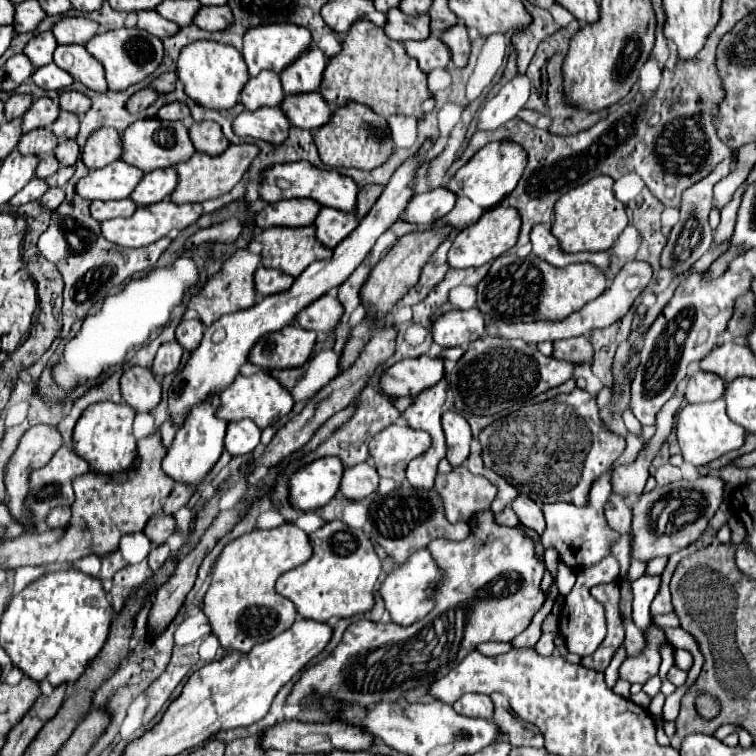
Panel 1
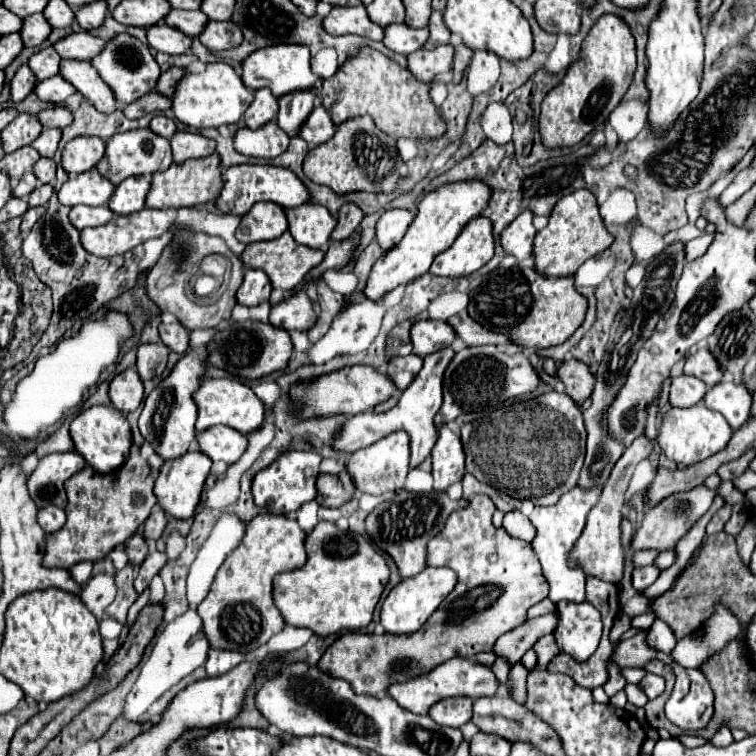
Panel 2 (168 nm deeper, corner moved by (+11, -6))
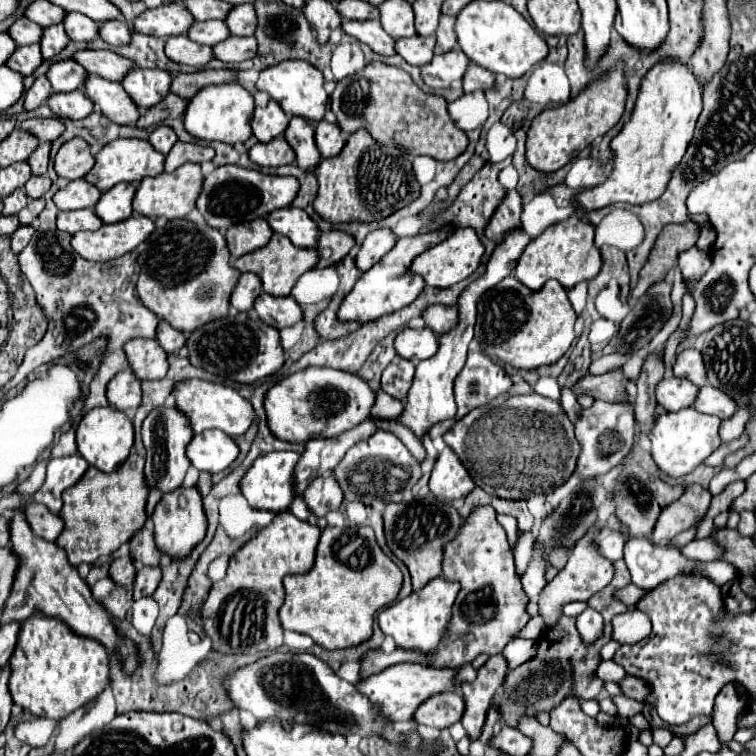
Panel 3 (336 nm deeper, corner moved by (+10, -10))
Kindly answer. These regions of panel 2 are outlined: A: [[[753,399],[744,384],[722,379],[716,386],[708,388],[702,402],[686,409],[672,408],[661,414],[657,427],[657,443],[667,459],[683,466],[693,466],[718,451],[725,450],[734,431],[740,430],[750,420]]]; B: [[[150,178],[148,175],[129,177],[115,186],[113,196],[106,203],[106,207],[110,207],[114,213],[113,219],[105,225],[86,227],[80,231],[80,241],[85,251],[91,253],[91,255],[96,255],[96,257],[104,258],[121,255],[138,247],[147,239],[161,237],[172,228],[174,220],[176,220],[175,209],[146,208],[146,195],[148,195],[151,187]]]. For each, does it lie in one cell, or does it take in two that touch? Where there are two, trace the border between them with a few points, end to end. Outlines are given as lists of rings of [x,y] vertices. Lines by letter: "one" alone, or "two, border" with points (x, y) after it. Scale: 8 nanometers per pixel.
A: two, border (702, 402), (716, 410), (733, 431)
B: two, border (145, 208), (128, 214), (114, 214)

